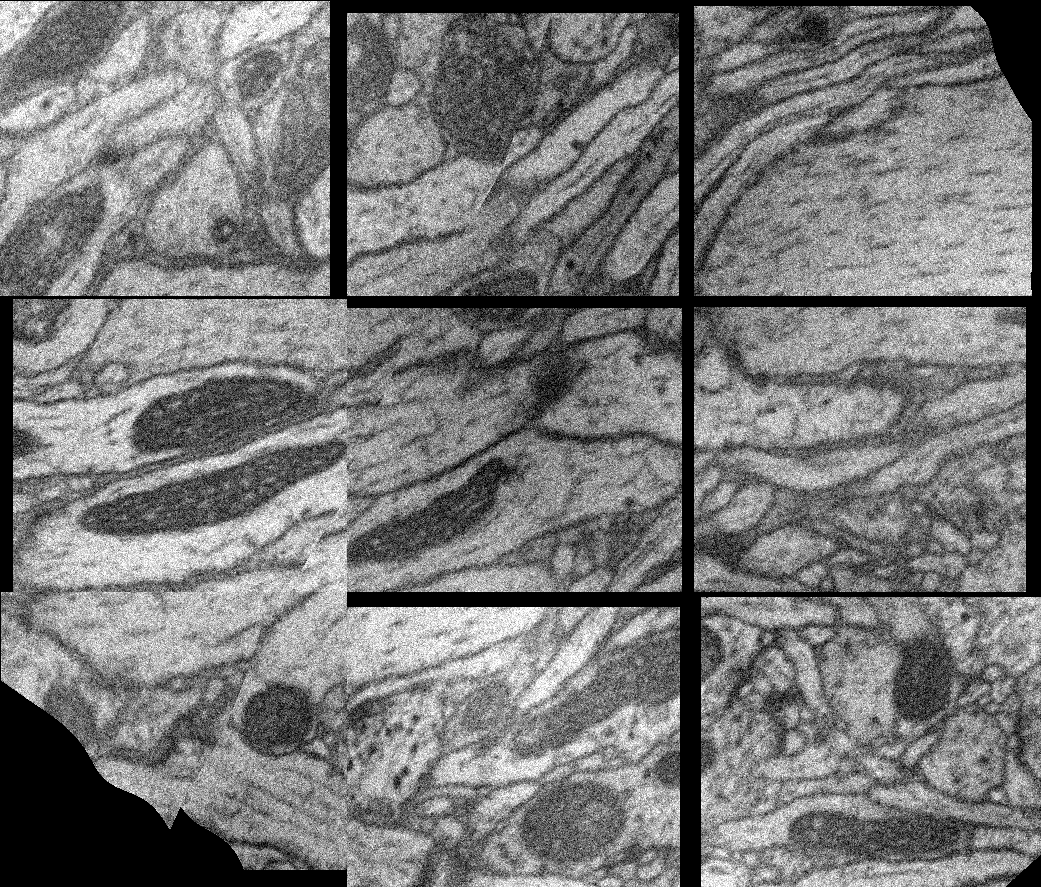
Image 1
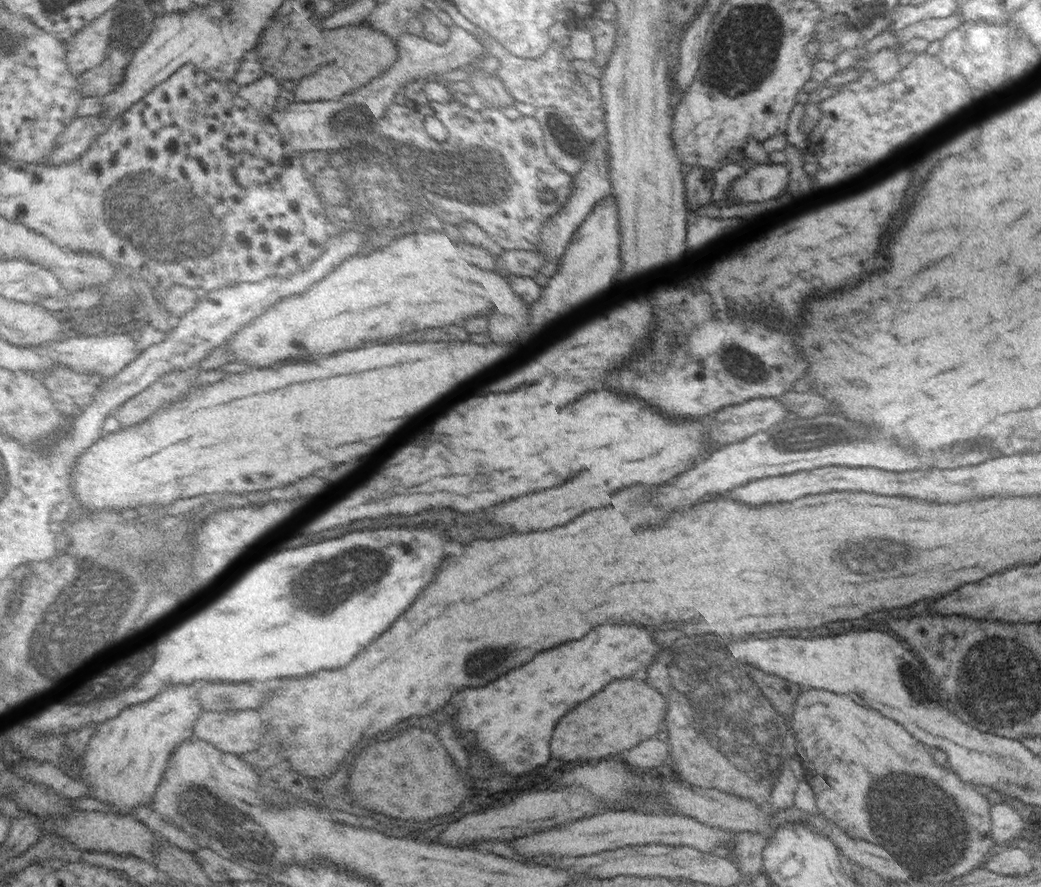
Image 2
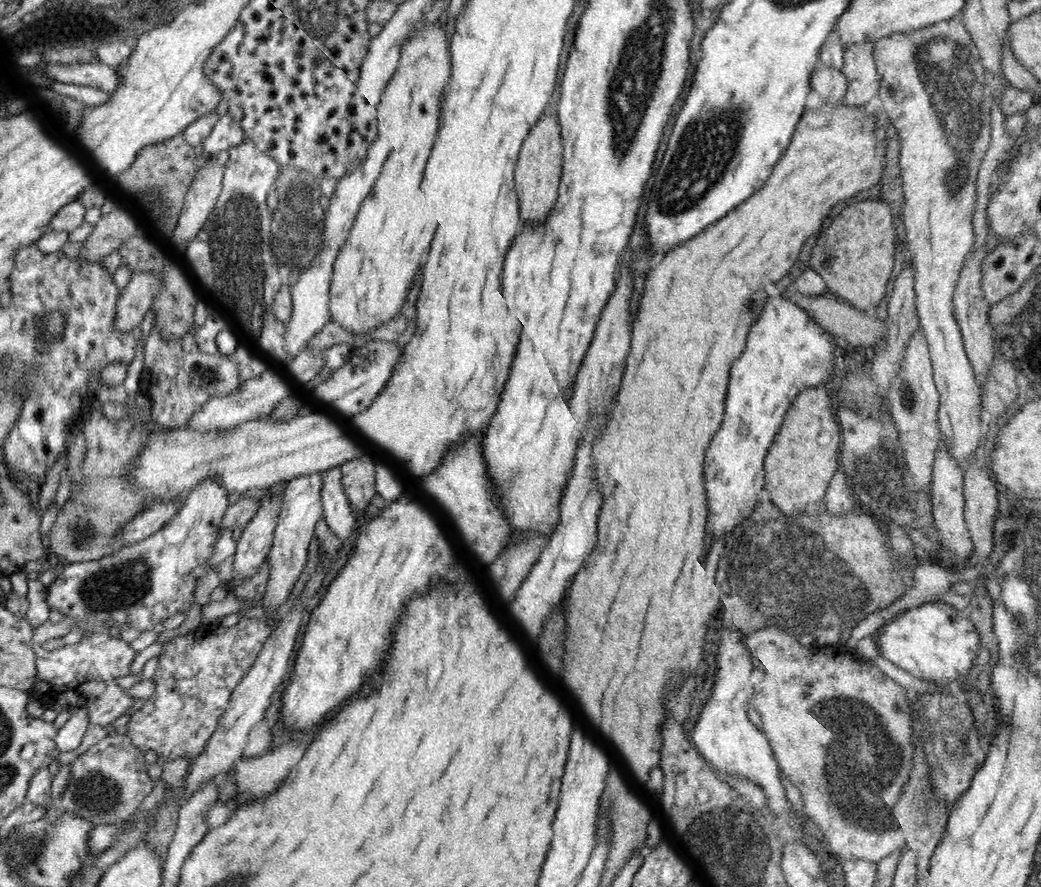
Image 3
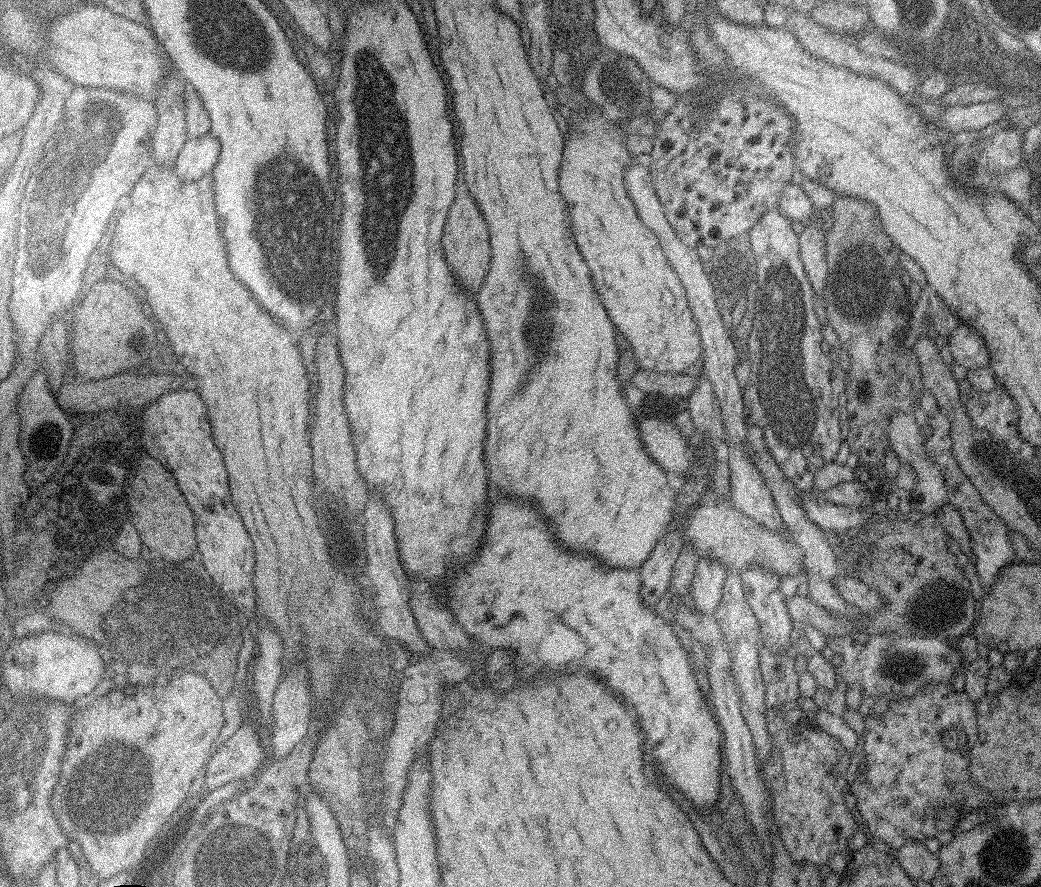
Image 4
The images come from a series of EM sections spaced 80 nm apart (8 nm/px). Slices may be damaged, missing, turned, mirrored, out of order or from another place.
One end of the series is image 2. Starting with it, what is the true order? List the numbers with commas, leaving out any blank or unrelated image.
2, 3, 4, 1

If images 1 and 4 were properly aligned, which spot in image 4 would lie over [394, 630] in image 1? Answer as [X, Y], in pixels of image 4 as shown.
[615, 241]

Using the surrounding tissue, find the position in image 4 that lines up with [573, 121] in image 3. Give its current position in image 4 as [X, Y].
[438, 211]

